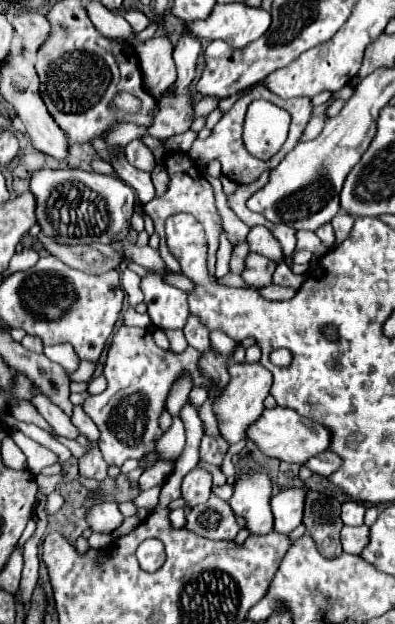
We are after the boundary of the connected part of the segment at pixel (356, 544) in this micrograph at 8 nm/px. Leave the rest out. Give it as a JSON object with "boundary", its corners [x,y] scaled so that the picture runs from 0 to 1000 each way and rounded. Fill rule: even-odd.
{"boundary":[[[909,841],[909,845],[868,845],[863,848],[863,873],[873,886],[914,889],[919,880],[934,870],[934,845]]]}

